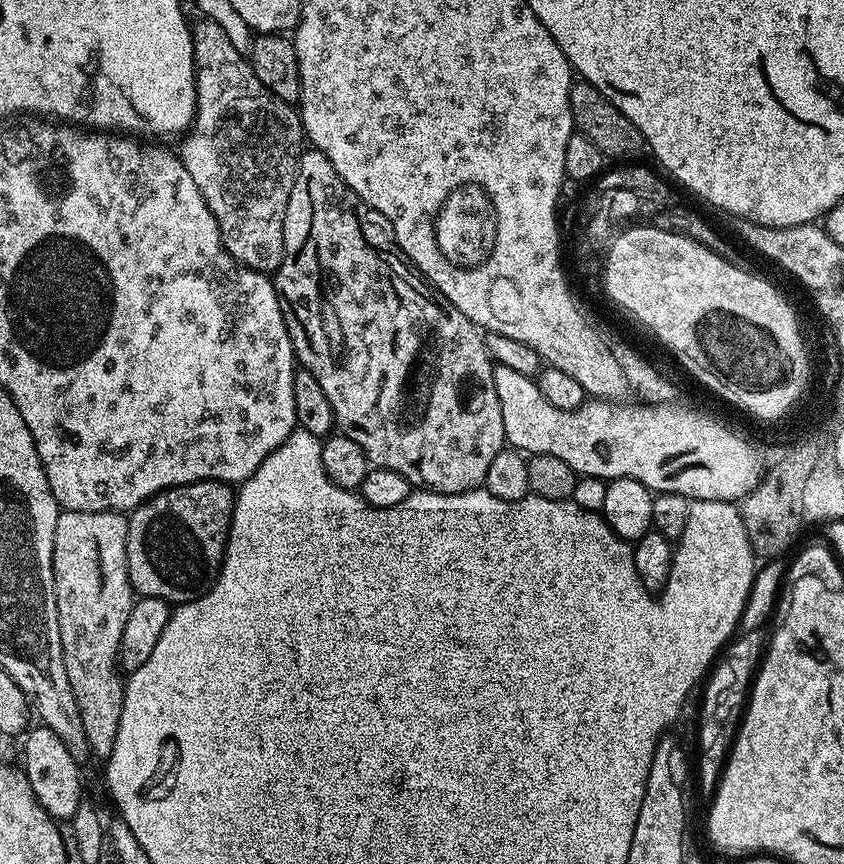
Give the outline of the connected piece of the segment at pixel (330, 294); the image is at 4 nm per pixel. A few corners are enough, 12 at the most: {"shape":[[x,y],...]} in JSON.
{"shape":[[312,200],[286,202],[274,283],[297,361],[344,372],[336,272]]}

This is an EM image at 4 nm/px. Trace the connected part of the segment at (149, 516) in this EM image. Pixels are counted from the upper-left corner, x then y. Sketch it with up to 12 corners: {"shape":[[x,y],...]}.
{"shape":[[221,480],[157,492],[128,516],[137,597],[197,600],[235,505]]}

